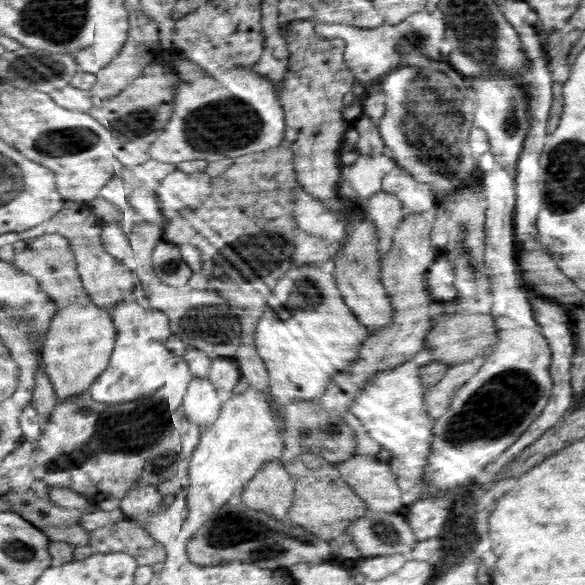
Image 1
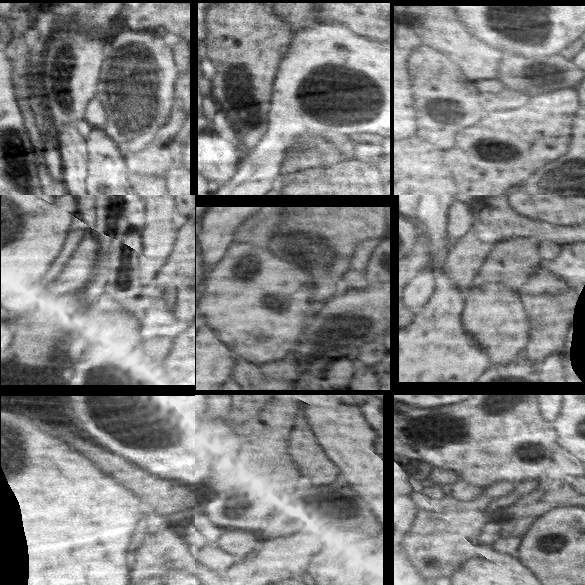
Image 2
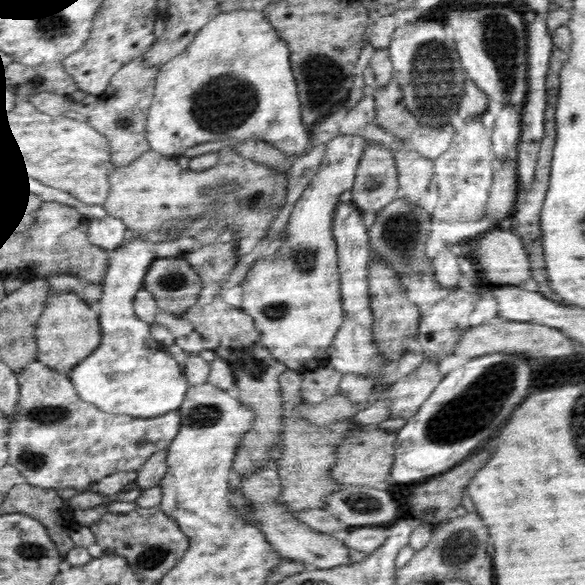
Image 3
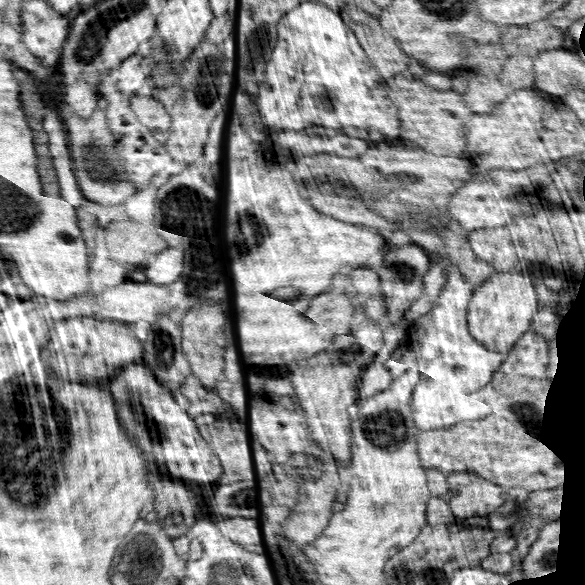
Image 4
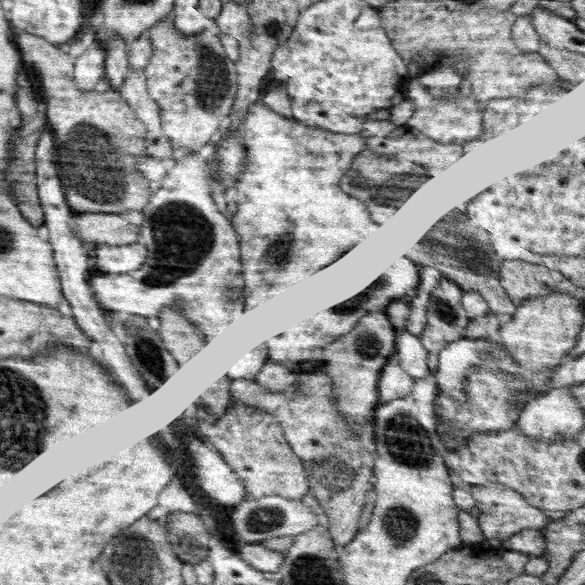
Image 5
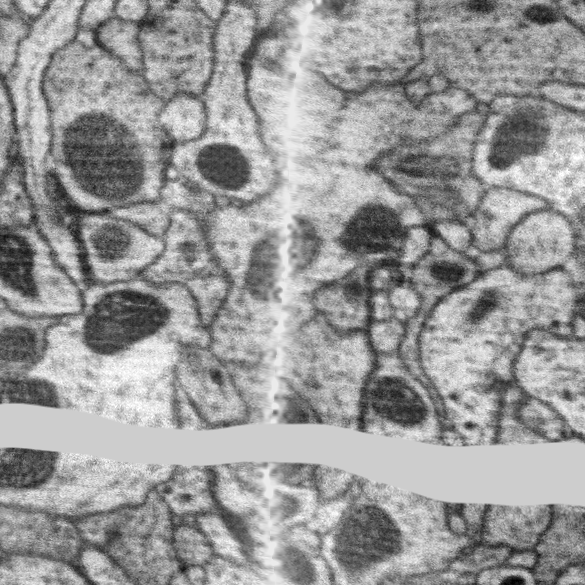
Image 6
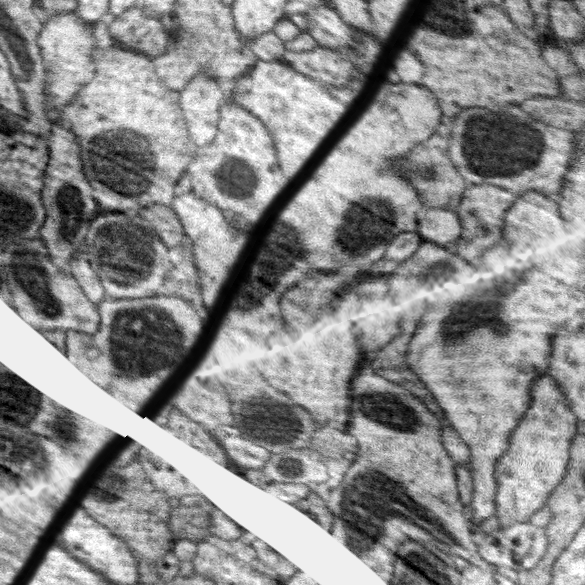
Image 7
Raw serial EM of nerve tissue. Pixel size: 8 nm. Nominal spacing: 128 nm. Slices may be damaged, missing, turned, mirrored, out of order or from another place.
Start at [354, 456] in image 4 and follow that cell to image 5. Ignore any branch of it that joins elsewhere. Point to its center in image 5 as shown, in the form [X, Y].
[416, 519]

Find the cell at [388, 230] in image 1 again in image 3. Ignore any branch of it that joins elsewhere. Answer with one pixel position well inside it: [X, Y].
[375, 184]

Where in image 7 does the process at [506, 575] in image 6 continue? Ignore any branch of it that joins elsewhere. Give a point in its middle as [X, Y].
[520, 548]

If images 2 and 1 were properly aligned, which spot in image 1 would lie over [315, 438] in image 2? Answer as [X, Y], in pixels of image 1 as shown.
[257, 451]

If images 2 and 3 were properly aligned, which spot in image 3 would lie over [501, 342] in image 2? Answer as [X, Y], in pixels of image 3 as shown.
[67, 375]

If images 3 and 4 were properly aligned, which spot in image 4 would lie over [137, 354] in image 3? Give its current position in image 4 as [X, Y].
[425, 344]

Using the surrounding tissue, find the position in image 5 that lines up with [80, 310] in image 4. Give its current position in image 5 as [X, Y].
[34, 303]

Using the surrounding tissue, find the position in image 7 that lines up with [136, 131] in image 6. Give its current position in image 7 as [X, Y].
[153, 140]

